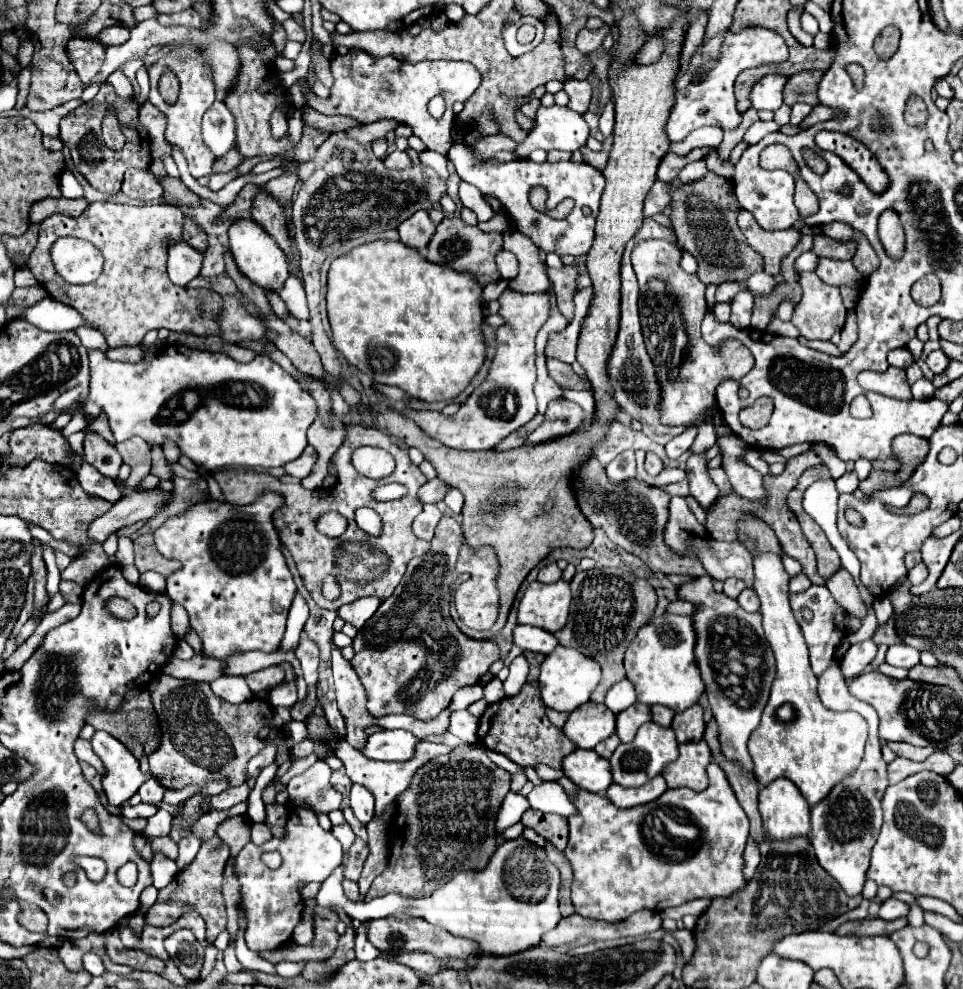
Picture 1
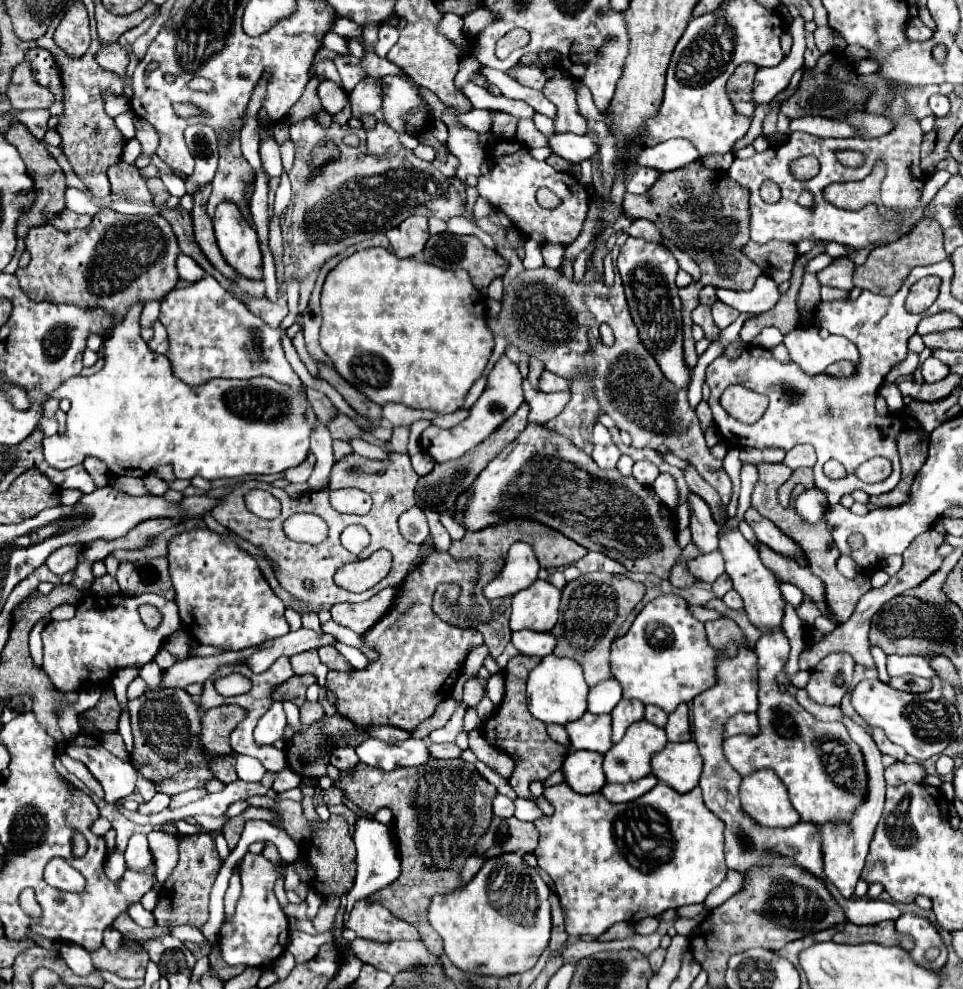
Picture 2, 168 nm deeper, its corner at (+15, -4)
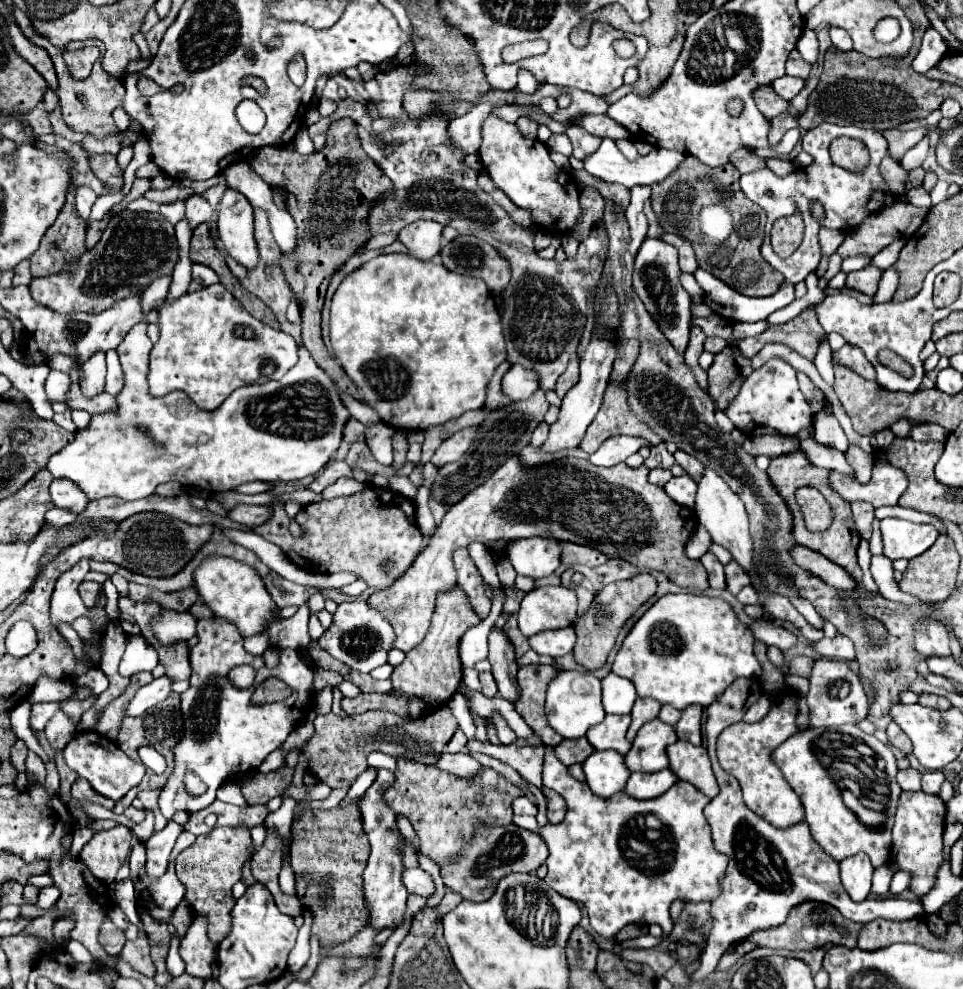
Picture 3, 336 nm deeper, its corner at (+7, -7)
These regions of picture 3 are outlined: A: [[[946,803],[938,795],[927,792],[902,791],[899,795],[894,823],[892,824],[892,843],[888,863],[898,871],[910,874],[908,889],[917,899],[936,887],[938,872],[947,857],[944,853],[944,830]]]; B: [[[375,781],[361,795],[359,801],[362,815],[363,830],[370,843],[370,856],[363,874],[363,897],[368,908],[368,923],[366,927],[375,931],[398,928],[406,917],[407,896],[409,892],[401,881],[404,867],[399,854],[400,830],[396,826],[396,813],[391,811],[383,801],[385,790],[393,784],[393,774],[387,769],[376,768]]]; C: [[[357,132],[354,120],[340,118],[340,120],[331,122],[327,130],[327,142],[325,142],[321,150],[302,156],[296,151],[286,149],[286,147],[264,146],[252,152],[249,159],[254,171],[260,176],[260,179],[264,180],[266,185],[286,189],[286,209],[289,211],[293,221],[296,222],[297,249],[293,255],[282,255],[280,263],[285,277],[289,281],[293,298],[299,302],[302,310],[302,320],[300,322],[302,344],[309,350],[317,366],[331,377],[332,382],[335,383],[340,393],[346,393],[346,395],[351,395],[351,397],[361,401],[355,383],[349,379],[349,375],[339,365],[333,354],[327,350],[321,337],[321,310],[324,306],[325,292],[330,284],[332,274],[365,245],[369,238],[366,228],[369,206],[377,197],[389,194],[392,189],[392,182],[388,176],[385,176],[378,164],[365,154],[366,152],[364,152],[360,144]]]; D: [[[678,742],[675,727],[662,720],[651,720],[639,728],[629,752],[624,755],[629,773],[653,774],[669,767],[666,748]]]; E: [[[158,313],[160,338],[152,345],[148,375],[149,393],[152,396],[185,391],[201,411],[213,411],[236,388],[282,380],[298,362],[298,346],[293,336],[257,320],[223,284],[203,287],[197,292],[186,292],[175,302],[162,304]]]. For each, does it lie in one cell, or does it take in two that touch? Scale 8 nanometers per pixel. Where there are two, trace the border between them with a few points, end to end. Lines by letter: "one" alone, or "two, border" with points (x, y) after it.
A: one
B: one
C: one
D: one
E: one

